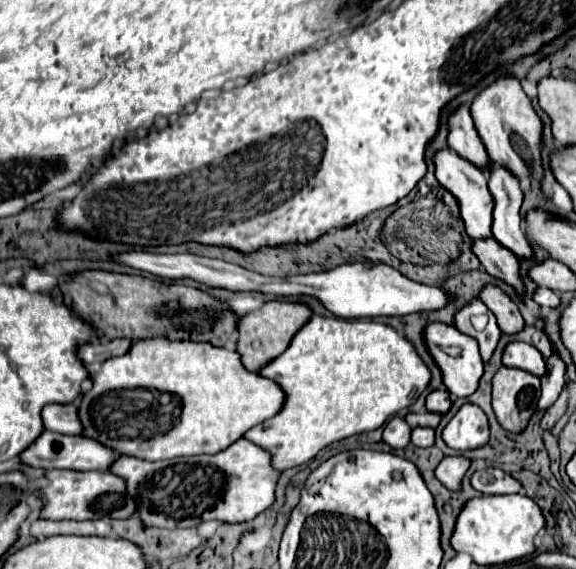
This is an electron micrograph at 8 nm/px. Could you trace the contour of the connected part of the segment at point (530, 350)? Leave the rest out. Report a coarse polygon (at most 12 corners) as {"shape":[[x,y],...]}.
{"shape":[[509,343],[503,365],[537,377],[547,371],[543,355],[527,343]]}

